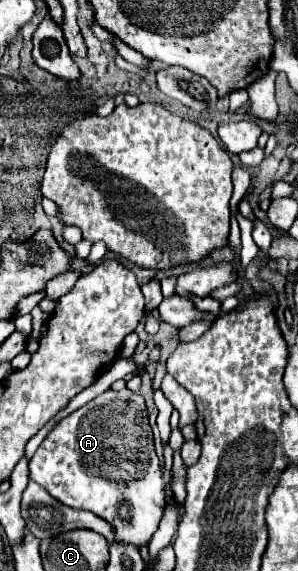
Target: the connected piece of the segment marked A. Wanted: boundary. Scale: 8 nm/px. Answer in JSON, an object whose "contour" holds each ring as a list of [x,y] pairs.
{"contour":[[[128,388],[106,390],[62,418],[28,462],[28,478],[70,508],[90,510],[116,526],[116,540],[148,544],[164,514],[164,482],[144,398]]]}

